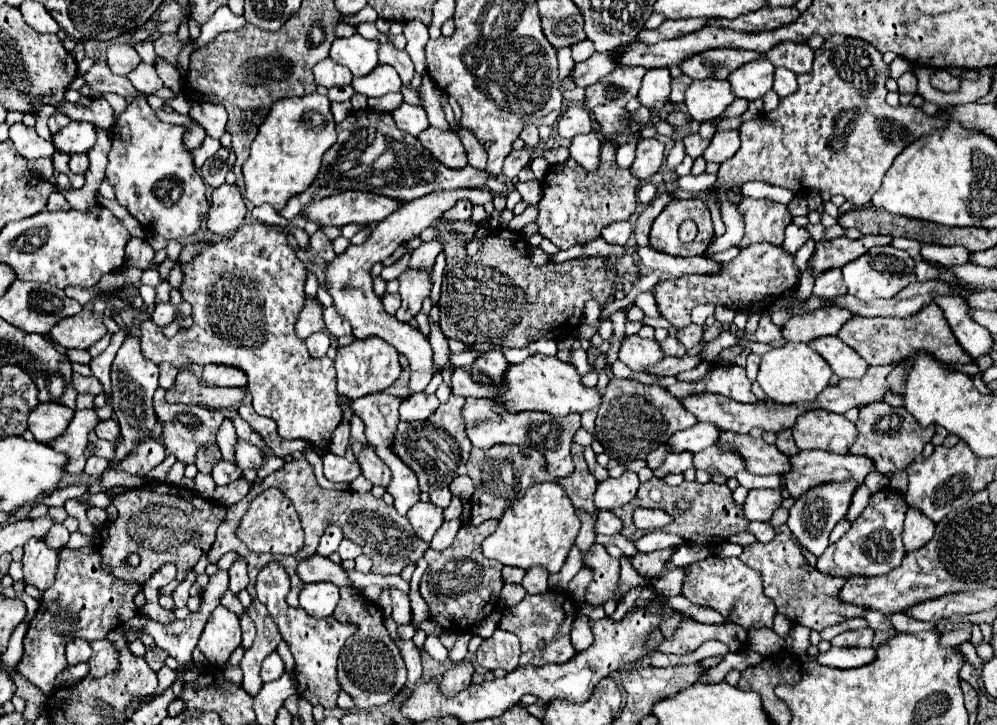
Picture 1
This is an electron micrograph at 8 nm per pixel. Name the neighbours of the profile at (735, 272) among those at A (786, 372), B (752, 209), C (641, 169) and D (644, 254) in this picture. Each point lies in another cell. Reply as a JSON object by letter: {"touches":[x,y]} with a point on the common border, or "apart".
{"A":"apart","B":{"touches":[762,242]},"C":"apart","D":{"touches":[695,274]}}

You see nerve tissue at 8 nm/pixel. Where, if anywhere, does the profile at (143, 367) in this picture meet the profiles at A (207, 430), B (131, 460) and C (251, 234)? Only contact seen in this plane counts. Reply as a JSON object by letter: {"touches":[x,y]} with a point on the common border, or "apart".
{"A":{"touches":[152,405]},"B":{"touches":[135,444]},"C":{"touches":[144,354]}}

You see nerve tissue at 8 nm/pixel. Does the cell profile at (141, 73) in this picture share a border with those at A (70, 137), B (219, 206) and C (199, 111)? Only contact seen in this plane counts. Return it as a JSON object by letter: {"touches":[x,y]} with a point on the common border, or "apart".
{"A":"apart","B":"apart","C":"apart"}

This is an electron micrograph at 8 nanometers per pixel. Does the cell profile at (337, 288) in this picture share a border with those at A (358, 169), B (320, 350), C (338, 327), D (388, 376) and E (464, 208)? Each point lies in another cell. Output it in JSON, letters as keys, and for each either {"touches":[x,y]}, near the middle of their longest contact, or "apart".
{"A":{"touches":[442,190]},"B":"apart","C":{"touches":[345,316]},"D":{"touches":[381,339]},"E":{"touches":[457,202]}}

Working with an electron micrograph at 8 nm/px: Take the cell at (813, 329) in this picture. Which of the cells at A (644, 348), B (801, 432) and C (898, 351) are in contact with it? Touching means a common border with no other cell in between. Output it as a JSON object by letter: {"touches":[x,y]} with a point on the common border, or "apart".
{"A":"apart","B":"apart","C":{"touches":[843,323]}}

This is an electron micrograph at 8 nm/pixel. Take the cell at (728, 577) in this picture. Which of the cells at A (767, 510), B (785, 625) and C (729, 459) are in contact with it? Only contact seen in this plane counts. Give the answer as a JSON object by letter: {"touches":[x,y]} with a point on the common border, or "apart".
{"A":"apart","B":{"touches":[774,620]},"C":"apart"}

